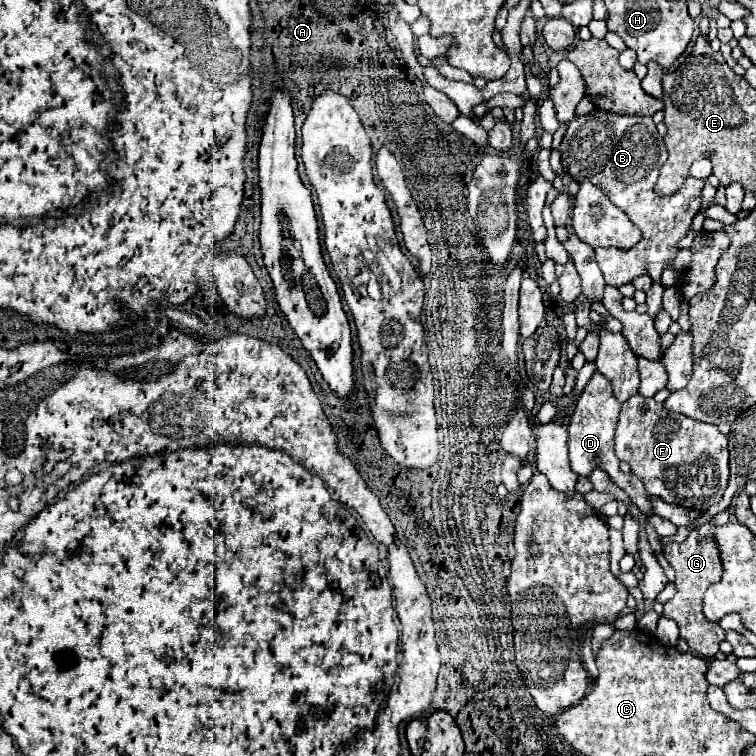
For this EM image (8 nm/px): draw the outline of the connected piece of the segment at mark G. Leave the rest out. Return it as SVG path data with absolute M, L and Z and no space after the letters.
M691 531L683 543L671 543L669 549L663 549L663 555L675 569L677 577L675 579L677 593L671 601L665 603L663 615L679 625L679 635L687 641L691 653L695 653L697 657L715 657L719 653L721 641L725 641L725 631L703 617L703 593L711 583L717 583L723 573L715 541L709 537L697 543L697 531Z

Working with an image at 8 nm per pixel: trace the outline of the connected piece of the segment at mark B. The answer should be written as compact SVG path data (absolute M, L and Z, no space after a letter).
M593 111L589 115L575 117L567 125L567 133L561 141L561 161L565 173L577 183L593 183L619 207L623 209L633 225L643 233L643 239L629 251L617 251L615 247L597 247L597 263L607 281L607 285L619 287L629 283L633 277L645 273L647 263L671 261L677 255L677 243L687 233L693 217L701 209L701 189L699 179L687 177L685 185L669 195L659 197L653 187L661 165L667 159L667 149L663 137L659 137L651 117L641 115L617 115L607 111Z

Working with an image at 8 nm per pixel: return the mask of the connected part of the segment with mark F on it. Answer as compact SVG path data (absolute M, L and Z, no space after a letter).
M633 395L621 407L615 447L619 461L631 465L651 497L695 511L707 511L723 497L729 481L729 451L727 437L715 425L671 413L655 399Z

